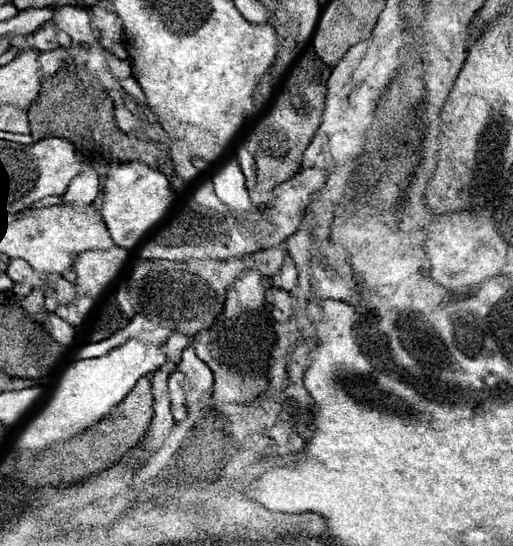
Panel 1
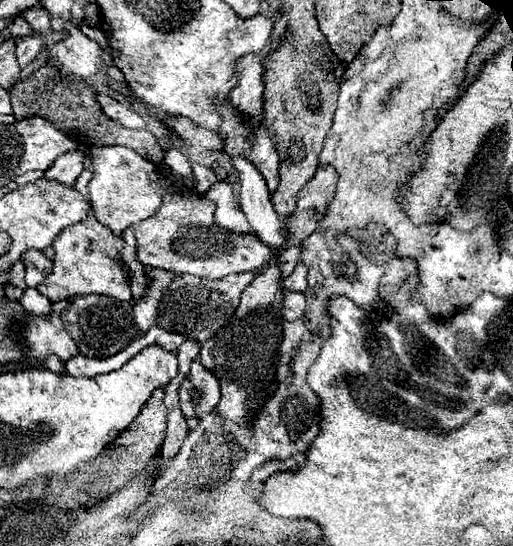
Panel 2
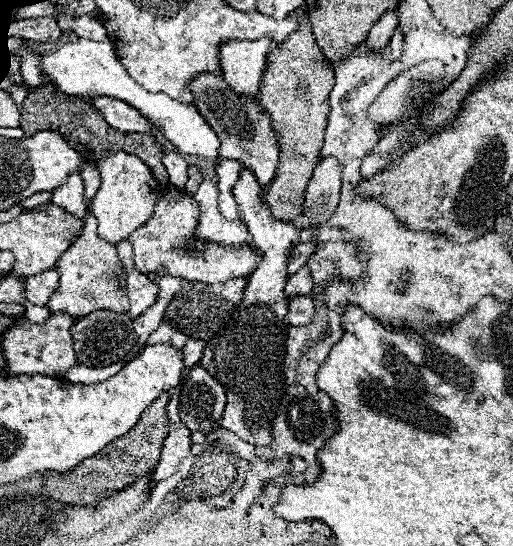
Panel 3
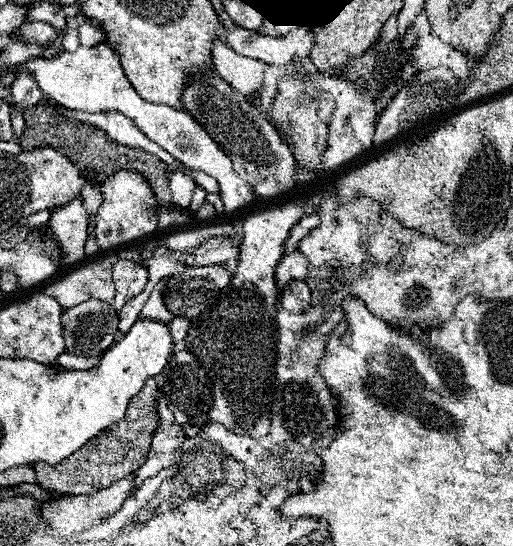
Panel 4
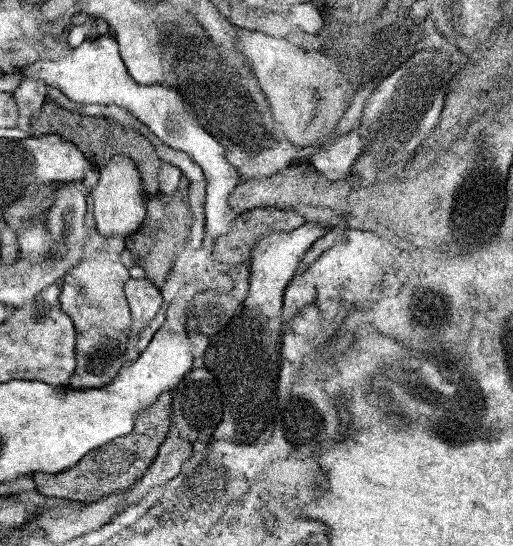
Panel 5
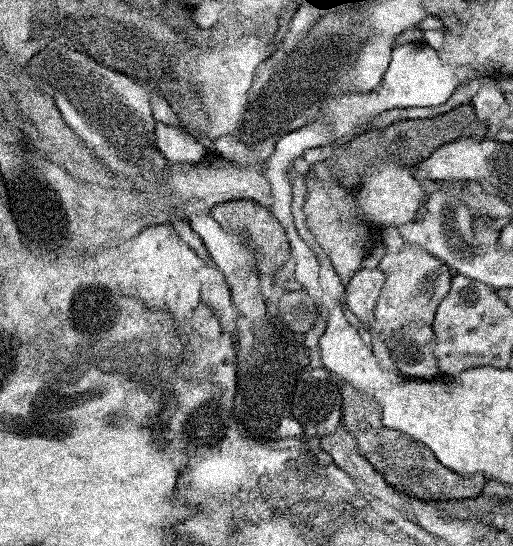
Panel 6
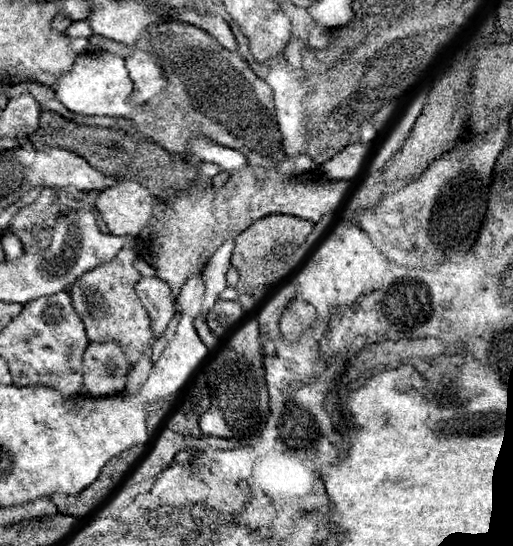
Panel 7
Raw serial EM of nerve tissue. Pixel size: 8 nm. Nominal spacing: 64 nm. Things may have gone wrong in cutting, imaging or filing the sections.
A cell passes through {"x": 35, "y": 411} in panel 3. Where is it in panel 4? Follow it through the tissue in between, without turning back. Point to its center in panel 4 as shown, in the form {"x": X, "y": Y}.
{"x": 9, "y": 413}

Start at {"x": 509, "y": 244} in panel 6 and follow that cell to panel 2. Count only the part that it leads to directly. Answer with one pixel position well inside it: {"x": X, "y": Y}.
{"x": 2, "y": 241}

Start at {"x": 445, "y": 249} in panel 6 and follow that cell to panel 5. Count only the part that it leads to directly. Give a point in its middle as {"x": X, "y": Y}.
{"x": 68, "y": 231}

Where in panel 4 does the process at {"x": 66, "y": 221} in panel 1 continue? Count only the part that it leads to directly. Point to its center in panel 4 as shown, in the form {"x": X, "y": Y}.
{"x": 36, "y": 264}

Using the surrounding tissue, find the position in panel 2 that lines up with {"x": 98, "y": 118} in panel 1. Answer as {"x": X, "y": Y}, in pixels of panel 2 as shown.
{"x": 80, "y": 101}

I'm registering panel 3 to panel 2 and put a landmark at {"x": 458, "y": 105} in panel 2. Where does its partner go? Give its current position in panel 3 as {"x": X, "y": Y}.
{"x": 459, "y": 101}

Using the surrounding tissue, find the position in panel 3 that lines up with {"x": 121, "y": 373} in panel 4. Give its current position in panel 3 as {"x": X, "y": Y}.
{"x": 133, "y": 387}

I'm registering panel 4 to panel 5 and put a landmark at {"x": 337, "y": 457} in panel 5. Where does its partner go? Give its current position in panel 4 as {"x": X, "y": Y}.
{"x": 339, "y": 450}

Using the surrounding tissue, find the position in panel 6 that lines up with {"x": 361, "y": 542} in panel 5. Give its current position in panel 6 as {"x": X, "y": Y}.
{"x": 143, "y": 539}

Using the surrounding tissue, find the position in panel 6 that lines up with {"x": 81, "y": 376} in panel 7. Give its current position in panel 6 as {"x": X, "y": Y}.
{"x": 441, "y": 359}

